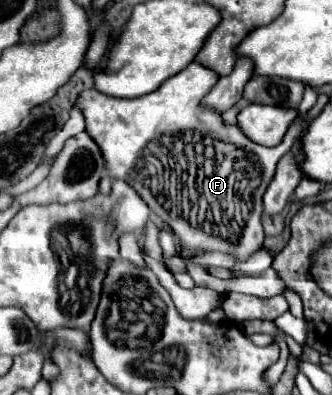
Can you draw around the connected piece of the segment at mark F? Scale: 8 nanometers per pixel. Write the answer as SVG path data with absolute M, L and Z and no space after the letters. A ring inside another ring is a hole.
M191 62L181 74L171 76L169 80L165 80L165 84L161 84L161 88L157 88L157 92L151 92L147 96L139 96L131 100L111 98L91 88L81 92L81 96L77 96L73 106L79 108L81 114L85 116L87 132L101 148L109 176L129 182L137 190L137 194L143 196L145 204L149 204L151 212L173 228L181 246L185 246L195 254L201 254L201 252L211 252L215 240L215 246L221 244L223 252L233 254L237 262L245 262L255 250L263 246L261 198L271 178L275 176L275 166L279 158L285 156L301 136L303 114L297 114L297 118L289 126L287 136L279 146L275 148L259 146L247 140L245 134L239 130L239 126L225 126L217 112L201 106L201 98L205 96L205 92L209 92L215 86L217 78L219 76L213 70L203 68L197 62ZM209 232L235 232L237 236L233 236L235 240L229 240L229 236L223 238Z

